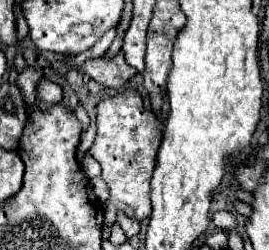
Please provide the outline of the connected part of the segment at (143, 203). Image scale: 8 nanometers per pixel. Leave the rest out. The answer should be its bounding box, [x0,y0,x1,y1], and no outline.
[89,90,163,224]

